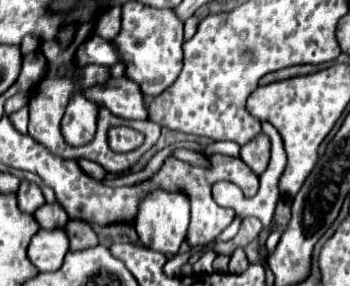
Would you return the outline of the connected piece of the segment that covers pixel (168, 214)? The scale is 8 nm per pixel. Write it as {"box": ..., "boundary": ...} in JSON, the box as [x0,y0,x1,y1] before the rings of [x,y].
{"box":[134,188,190,256],"boundary":[[[154,188],[152,192],[148,192],[148,196],[140,200],[138,216],[134,220],[138,238],[142,240],[142,244],[150,250],[170,254],[170,256],[178,254],[182,240],[186,238],[188,224],[190,224],[190,204],[188,204],[188,196],[184,196],[180,188],[176,188],[176,192],[172,194],[164,192],[162,188]]]}

